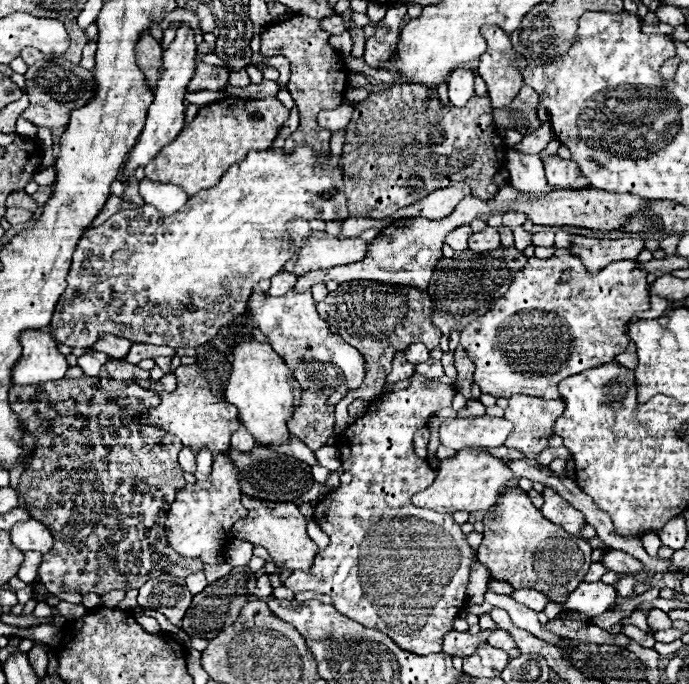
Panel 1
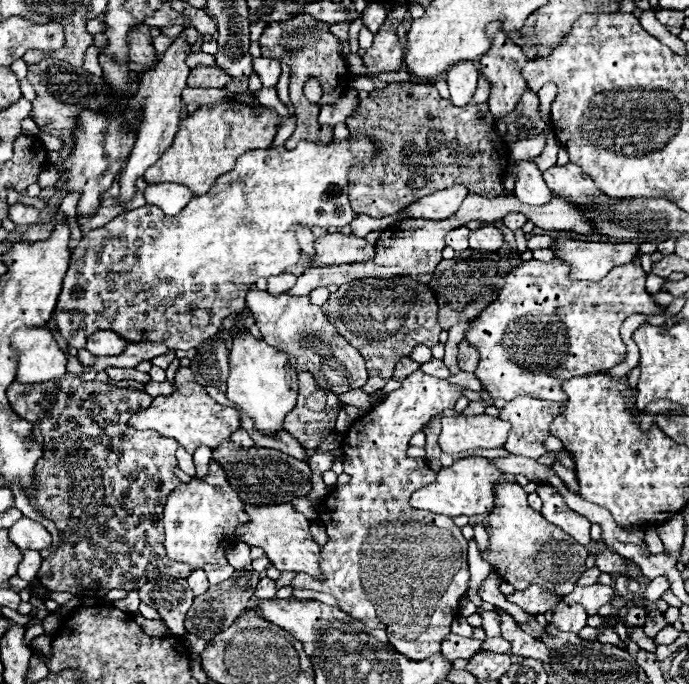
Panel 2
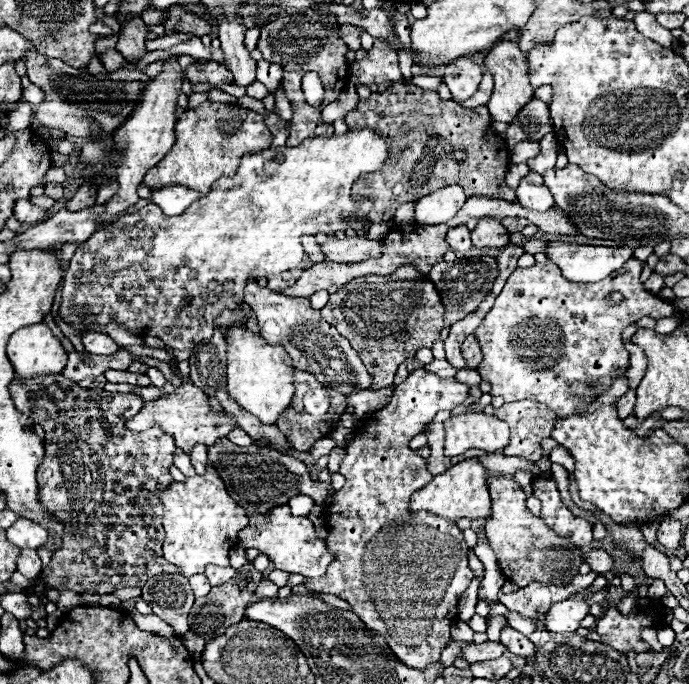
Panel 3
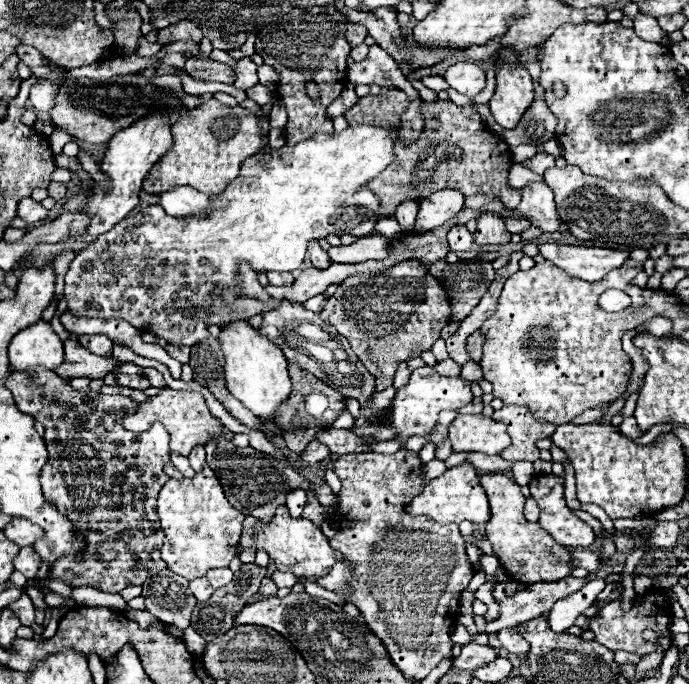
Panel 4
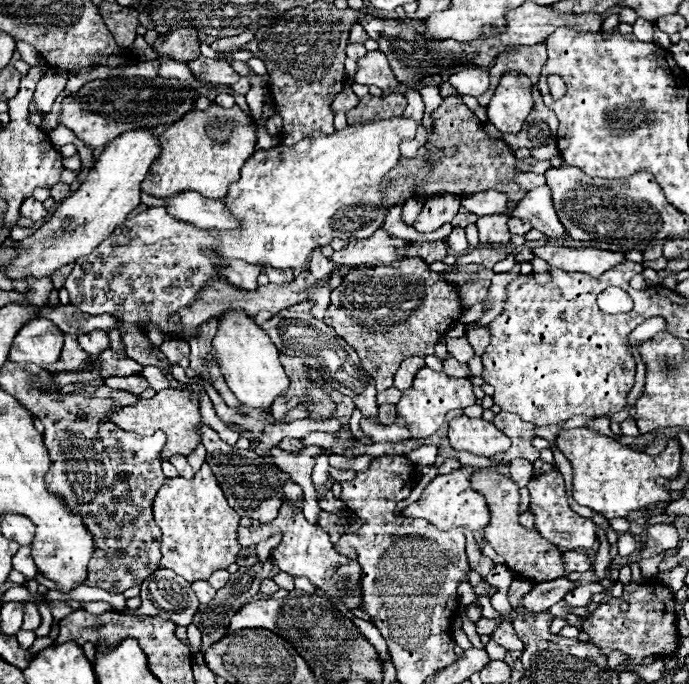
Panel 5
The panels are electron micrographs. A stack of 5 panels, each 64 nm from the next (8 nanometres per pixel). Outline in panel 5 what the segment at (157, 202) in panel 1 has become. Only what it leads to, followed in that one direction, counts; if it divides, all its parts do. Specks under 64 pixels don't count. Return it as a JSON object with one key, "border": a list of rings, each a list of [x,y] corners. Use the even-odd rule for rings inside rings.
{"border":[[[186,192],[168,198],[166,208],[174,218],[192,222],[198,228],[214,230],[236,230],[240,222],[230,214],[228,206],[222,200],[210,200],[198,192]]]}

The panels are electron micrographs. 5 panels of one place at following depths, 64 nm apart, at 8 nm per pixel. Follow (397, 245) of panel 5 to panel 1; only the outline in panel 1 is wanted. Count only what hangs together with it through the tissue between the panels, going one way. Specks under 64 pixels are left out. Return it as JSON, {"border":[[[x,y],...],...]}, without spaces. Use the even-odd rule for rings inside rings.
{"border":[[[312,232],[306,246],[300,248],[294,274],[302,276],[310,270],[326,270],[364,260],[368,244],[362,238],[342,238],[326,232]]]}

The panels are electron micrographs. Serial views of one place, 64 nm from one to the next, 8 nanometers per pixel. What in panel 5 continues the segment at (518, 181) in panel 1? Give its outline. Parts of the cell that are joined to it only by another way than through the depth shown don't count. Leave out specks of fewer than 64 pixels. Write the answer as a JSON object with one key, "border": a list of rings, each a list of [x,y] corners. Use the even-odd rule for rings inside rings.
{"border":[[[540,186],[526,192],[526,196],[516,204],[516,208],[510,214],[514,218],[530,220],[532,228],[540,230],[548,238],[558,238],[566,232],[552,206],[552,196],[548,186]]]}

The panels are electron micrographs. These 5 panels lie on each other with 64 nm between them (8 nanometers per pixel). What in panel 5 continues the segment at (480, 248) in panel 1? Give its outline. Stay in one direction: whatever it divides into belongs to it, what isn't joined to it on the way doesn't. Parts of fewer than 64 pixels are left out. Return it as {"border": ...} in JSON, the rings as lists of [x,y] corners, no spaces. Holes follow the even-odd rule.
{"border":[[[508,212],[478,218],[476,226],[478,226],[478,232],[480,232],[480,242],[482,244],[504,244],[504,242],[510,242],[510,230],[506,228],[508,220],[510,220]]]}

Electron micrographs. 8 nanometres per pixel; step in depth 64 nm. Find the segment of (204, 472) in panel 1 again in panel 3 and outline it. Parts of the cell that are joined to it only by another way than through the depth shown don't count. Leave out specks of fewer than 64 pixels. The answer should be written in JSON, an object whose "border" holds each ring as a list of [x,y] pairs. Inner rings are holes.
{"border":[[[194,446],[190,452],[192,458],[192,466],[196,468],[198,474],[206,472],[206,464],[208,464],[208,454],[206,454],[206,446]]]}

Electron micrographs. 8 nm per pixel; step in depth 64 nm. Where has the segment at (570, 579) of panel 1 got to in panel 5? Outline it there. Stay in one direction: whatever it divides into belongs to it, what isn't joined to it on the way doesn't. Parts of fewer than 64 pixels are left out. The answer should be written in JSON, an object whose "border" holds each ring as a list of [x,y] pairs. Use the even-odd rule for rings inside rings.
{"border":[[[474,470],[470,484],[476,492],[480,492],[486,498],[490,506],[490,524],[484,528],[484,538],[496,550],[496,554],[500,554],[506,560],[506,566],[514,574],[530,578],[532,582],[550,582],[560,578],[564,574],[564,566],[560,558],[562,552],[554,544],[544,540],[536,530],[524,530],[518,524],[520,494],[516,482],[498,474],[496,470],[486,470],[486,472]]]}

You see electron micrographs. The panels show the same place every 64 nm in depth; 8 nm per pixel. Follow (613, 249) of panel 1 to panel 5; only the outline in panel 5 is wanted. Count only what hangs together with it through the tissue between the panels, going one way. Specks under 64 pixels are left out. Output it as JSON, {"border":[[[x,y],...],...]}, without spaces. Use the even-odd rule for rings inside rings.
{"border":[[[540,246],[532,250],[538,258],[546,260],[550,268],[560,268],[564,272],[584,272],[590,276],[600,276],[614,264],[624,260],[622,252],[596,250],[596,248],[562,248],[562,246]]]}

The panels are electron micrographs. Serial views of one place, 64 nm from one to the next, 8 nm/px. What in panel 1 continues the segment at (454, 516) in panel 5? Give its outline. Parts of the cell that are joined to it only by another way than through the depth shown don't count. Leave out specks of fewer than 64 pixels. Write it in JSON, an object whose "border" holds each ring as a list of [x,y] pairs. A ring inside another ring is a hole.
{"border":[[[464,448],[464,452],[458,452],[454,458],[440,462],[434,484],[430,488],[418,492],[412,498],[412,504],[418,508],[448,512],[448,514],[490,510],[496,504],[496,498],[502,494],[502,490],[506,488],[506,484],[512,476],[514,474],[510,474],[510,468],[506,468],[504,460],[494,458],[486,452]]]}

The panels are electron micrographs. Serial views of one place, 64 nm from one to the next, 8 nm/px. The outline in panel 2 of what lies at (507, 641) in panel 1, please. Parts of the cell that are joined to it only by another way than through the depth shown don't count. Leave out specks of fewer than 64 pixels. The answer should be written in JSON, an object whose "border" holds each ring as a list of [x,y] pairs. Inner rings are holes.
{"border":[[[486,638],[482,642],[482,646],[478,648],[478,654],[480,652],[494,652],[494,654],[506,654],[510,650],[510,644],[504,640],[504,638]]]}

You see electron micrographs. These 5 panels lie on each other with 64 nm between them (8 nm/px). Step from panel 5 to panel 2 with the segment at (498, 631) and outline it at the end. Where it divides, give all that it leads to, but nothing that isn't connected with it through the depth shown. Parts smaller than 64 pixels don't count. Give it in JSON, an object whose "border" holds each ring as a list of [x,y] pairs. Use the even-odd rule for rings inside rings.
{"border":[[[502,614],[502,638],[506,638],[512,644],[510,652],[514,656],[522,656],[522,658],[530,656],[530,658],[538,658],[542,662],[550,662],[548,648],[542,642],[534,640],[530,634],[522,632],[516,626],[516,622],[512,620],[512,616],[508,616],[508,614]]]}

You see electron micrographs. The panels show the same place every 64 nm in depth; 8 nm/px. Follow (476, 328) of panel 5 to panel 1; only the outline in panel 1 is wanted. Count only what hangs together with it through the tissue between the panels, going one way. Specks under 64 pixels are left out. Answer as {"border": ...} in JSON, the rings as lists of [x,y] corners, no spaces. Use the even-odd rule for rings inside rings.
{"border":[[[460,344],[456,348],[456,352],[454,352],[454,366],[458,370],[458,380],[454,384],[456,390],[460,394],[464,394],[468,400],[472,399],[470,384],[472,384],[472,374],[474,374],[474,362],[468,358],[468,352]]]}

